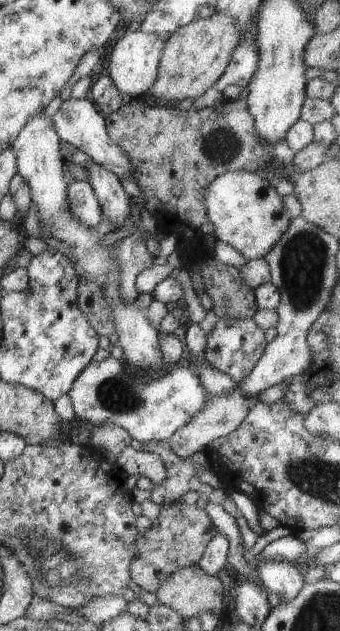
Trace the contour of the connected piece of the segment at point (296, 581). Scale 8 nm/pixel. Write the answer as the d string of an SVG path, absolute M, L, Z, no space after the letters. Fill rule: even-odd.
M260 560L255 566L267 591L279 593L282 601L289 602L306 583L297 565L286 560Z

